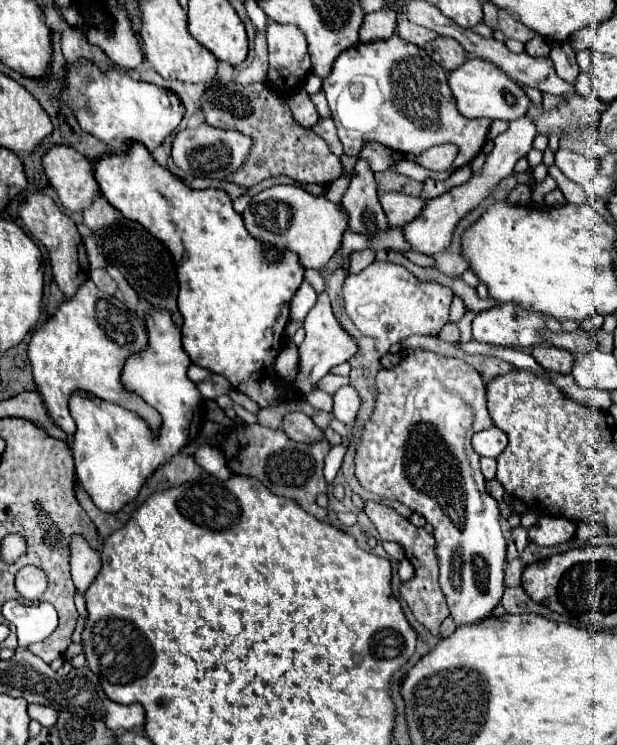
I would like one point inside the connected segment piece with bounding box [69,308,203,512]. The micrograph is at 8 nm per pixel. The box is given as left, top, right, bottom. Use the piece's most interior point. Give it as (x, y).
(114, 453)

